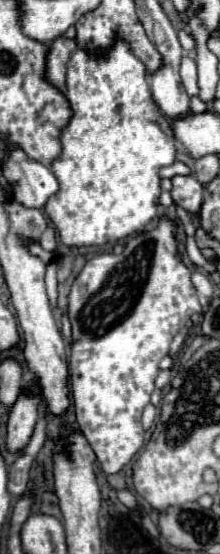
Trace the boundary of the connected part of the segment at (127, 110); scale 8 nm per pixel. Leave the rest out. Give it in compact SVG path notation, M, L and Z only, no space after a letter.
M59 37L49 45L45 79L61 89L73 111L71 121L61 129L63 151L55 159L59 191L49 199L49 203L45 203L45 215L57 227L61 241L65 245L87 247L119 241L143 231L157 213L157 201L161 195L159 169L171 165L177 153L171 123L161 115L151 99L145 65L131 55L127 43L121 39L117 39L117 45L108 53L93 57L83 49L77 49L73 39Z

